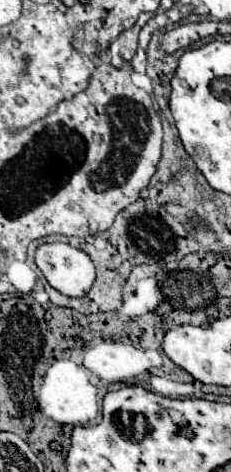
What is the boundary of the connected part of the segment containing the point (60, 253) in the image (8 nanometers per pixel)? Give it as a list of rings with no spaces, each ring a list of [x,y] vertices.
[[[62,241],[42,243],[34,259],[46,281],[68,297],[84,297],[94,283],[92,259],[84,251]]]

